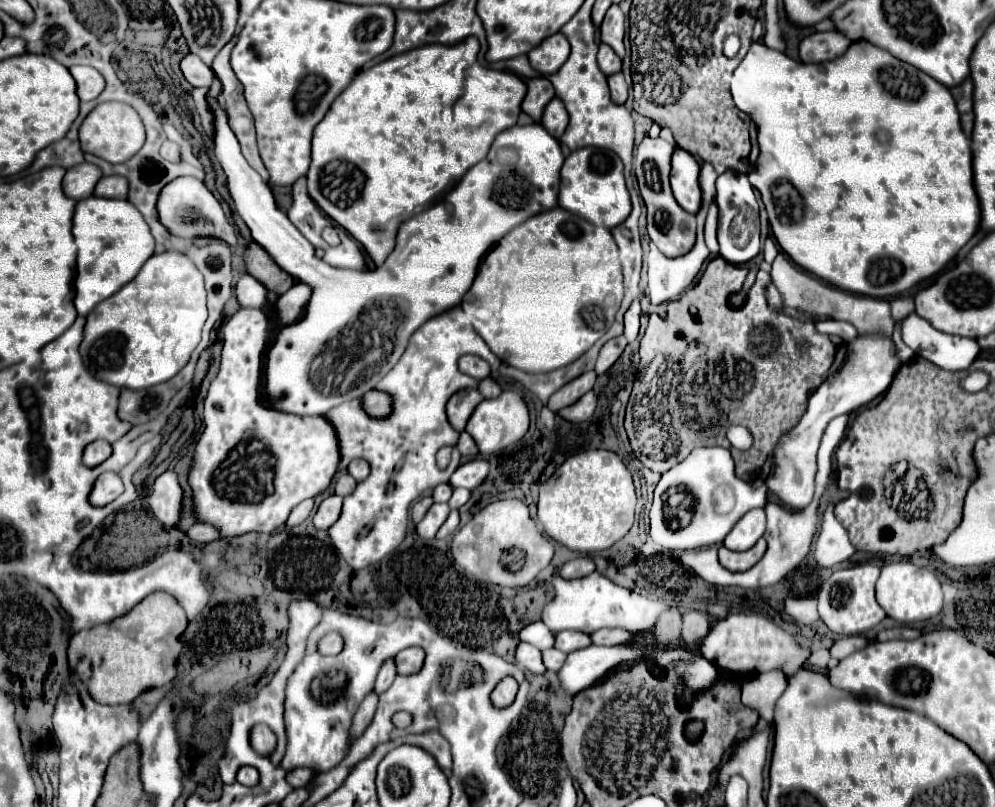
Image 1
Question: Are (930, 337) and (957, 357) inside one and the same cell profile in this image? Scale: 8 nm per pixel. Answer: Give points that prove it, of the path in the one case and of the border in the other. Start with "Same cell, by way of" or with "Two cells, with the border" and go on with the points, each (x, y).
Same cell, by way of (944, 344)

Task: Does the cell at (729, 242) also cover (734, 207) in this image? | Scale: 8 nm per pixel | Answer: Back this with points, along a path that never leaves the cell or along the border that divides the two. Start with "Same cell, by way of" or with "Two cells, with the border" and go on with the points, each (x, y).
Same cell, by way of (724, 227)

